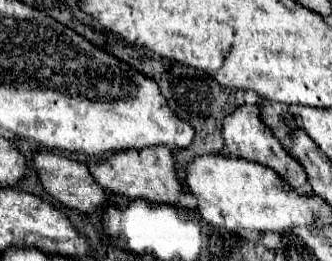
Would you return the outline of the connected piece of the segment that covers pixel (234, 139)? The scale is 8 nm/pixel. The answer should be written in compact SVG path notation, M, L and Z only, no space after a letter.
M240 106L236 112L228 114L222 122L222 138L224 138L224 144L228 148L228 152L232 156L240 156L240 158L246 158L246 160L252 160L252 162L258 162L262 166L268 166L272 168L274 172L280 174L280 178L290 184L292 188L300 190L302 186L306 186L308 182L308 176L304 172L304 168L298 164L296 158L292 158L284 148L282 144L274 138L274 134L270 132L270 128L266 128L258 116L258 106Z

